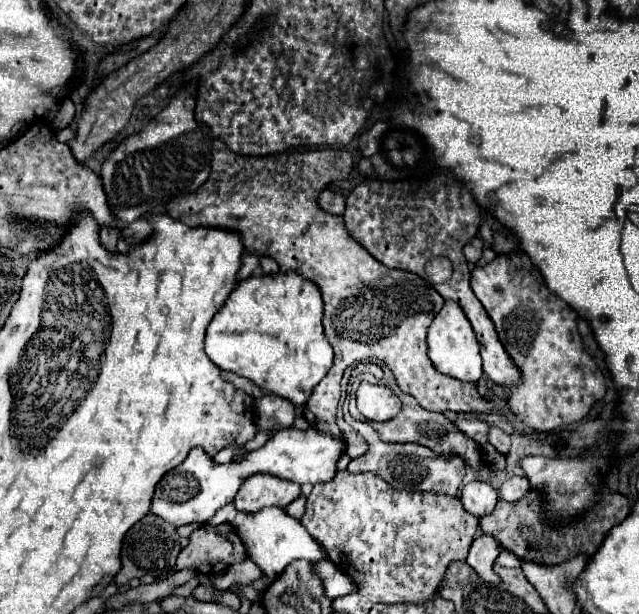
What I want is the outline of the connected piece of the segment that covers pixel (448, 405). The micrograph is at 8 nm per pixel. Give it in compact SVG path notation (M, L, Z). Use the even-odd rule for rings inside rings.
M217 139L217 141L213 143L213 161L211 161L211 175L209 175L209 179L207 179L197 191L173 199L173 205L167 205L167 215L173 217L173 219L179 219L181 223L187 223L187 225L191 225L191 227L213 227L213 229L235 231L235 233L239 233L239 237L241 237L243 247L245 247L247 253L257 255L257 257L273 257L273 259L279 263L279 267L281 267L283 273L299 271L301 277L313 281L313 283L319 287L321 297L323 297L323 305L325 305L325 311L323 311L323 327L325 327L325 335L327 335L331 347L335 349L335 363L333 363L333 367L329 369L329 373L325 375L325 379L315 387L313 395L309 397L309 401L307 401L307 405L305 405L305 407L307 407L307 423L309 423L313 429L323 431L323 433L337 435L335 413L337 413L337 407L341 397L343 371L345 371L347 365L351 365L351 363L355 363L355 361L365 361L365 359L377 359L377 361L383 361L383 363L393 371L399 389L401 389L403 393L413 395L413 397L421 403L421 407L427 409L427 411L435 411L435 413L447 413L447 411L451 411L451 413L467 413L469 417L471 417L471 413L477 413L477 415L479 415L479 413L489 411L489 409L495 411L495 405L489 403L489 401L485 401L485 399L477 393L477 387L475 387L473 383L465 383L465 381L457 381L457 379L453 379L453 377L441 375L441 373L431 365L431 361L429 361L429 357L427 357L427 341L425 341L425 337L427 337L427 327L431 325L431 321L433 321L435 313L439 311L439 307L443 307L443 303L445 303L443 297L441 297L441 295L439 295L439 293L437 293L425 279L421 279L419 275L413 275L413 273L409 273L409 271L389 269L389 267L381 265L379 261L375 261L375 259L373 259L373 257L371 257L371 255L369 255L369 253L367 253L355 239L349 237L349 233L347 233L347 229L345 229L345 223L343 223L343 217L329 215L329 213L321 211L321 207L317 205L319 193L321 193L325 187L329 187L331 183L341 181L343 177L349 177L351 169L353 169L353 159L351 159L349 151L345 151L345 149L331 149L331 147L327 147L327 149L315 149L315 151L311 151L311 153L307 153L307 151L285 151L285 153L267 155L267 157L245 157L245 155L233 153L221 139Z

